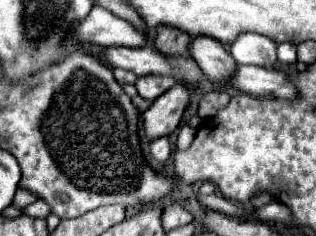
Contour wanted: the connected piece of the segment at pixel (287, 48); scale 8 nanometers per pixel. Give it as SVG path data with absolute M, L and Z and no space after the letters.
M281 43L281 45L277 47L277 59L279 59L281 63L287 63L287 65L295 63L295 61L297 61L297 59L295 59L295 45L293 45L293 43Z

